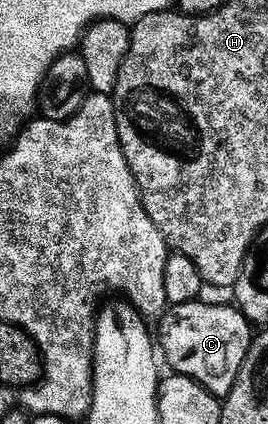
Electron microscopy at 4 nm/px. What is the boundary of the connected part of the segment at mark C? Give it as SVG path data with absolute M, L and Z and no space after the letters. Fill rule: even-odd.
M201 301L169 306L156 323L158 326L157 330L155 326L155 338L159 343L164 365L166 362L172 373L193 378L213 394L224 396L231 384L235 384L239 364L243 364L243 356L247 356L251 323L236 305L224 306L221 302Z

